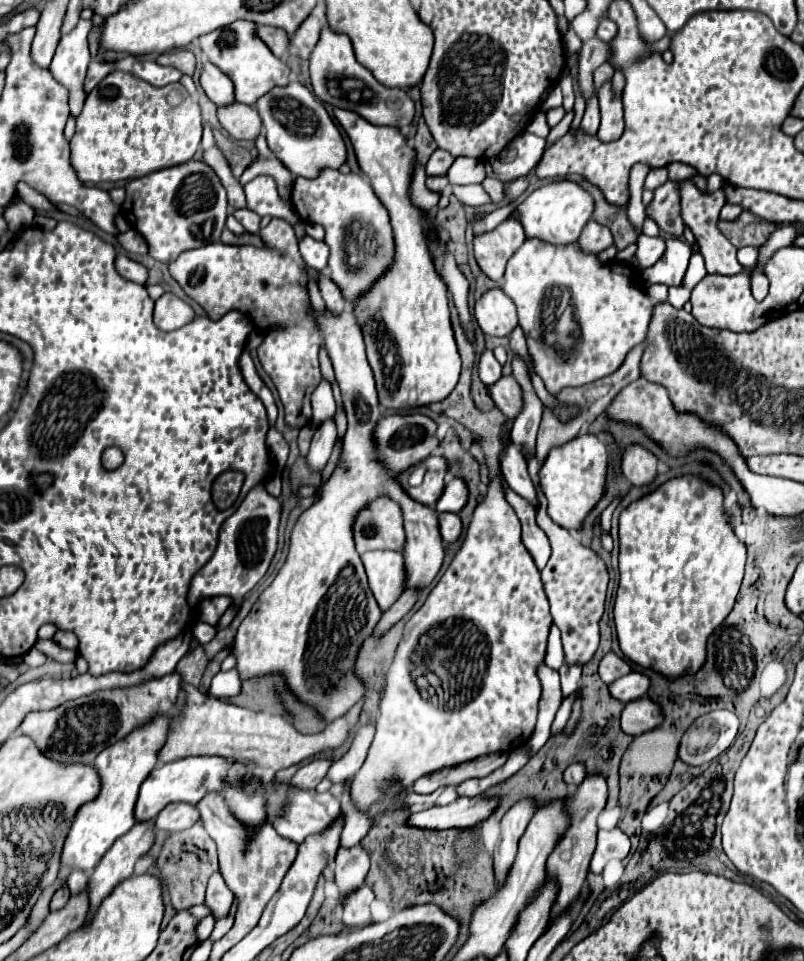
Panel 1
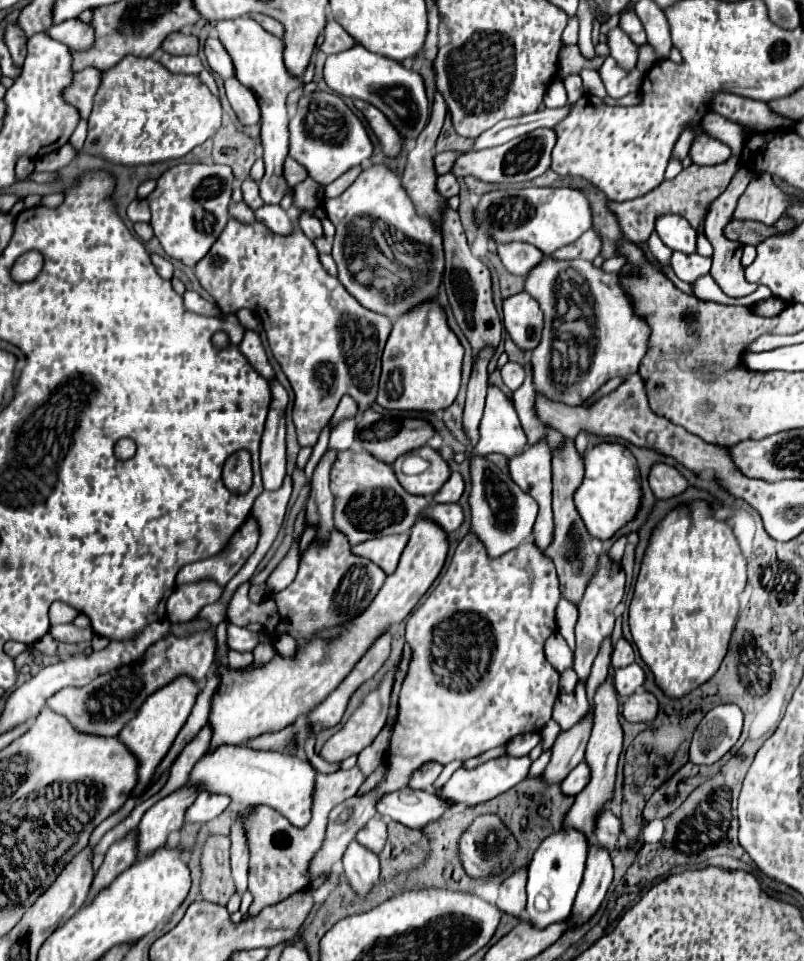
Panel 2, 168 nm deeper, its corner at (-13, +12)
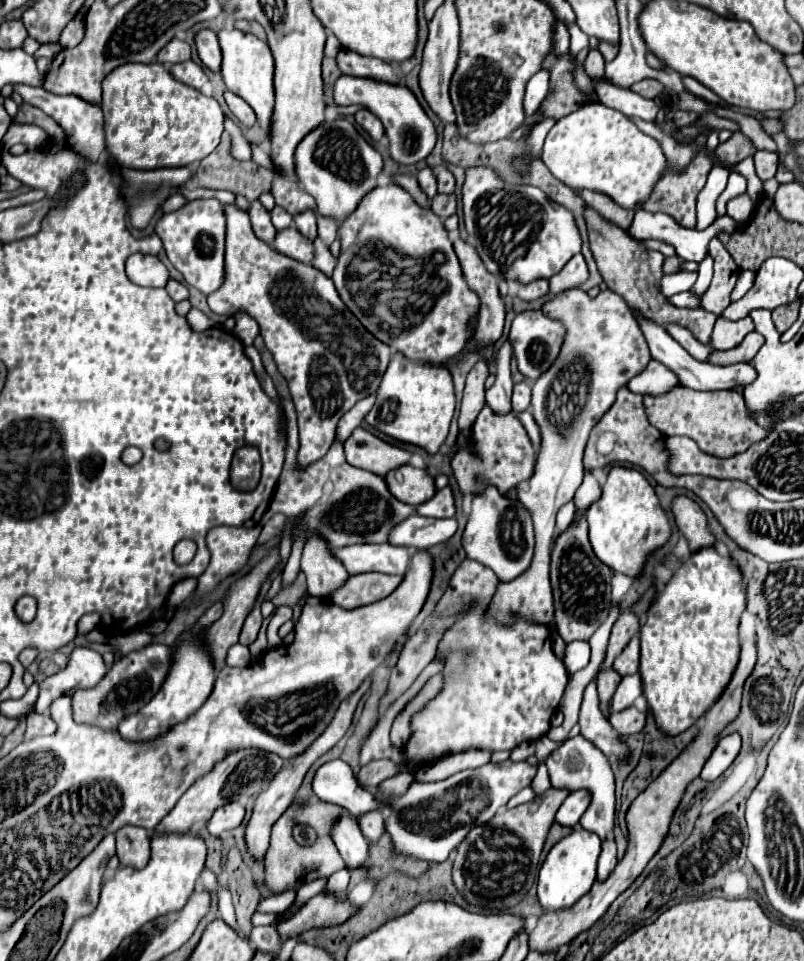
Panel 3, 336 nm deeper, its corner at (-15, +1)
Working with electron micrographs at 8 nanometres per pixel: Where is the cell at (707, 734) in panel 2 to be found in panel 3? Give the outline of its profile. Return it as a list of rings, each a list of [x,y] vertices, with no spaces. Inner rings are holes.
[[[732,732],[732,734],[728,734],[728,736],[718,738],[716,748],[712,750],[710,758],[706,760],[706,764],[704,764],[702,772],[700,772],[700,778],[712,782],[712,780],[716,780],[718,776],[722,776],[724,770],[726,770],[726,768],[734,762],[734,758],[738,756],[738,752],[740,752],[740,734]]]

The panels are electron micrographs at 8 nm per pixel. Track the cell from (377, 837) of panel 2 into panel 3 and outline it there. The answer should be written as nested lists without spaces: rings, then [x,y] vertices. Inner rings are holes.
[[[372,812],[372,814],[360,816],[358,824],[360,824],[360,830],[362,830],[364,838],[366,838],[370,844],[376,844],[376,842],[380,840],[380,836],[386,832],[384,816],[382,816],[380,812]]]

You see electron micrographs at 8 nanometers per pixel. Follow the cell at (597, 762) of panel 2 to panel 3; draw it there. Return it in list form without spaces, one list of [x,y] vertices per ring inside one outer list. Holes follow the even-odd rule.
[[[608,670],[608,672],[600,672],[598,674],[598,696],[600,696],[600,710],[606,718],[610,718],[612,710],[610,710],[610,700],[612,700],[612,694],[616,692],[616,686],[620,684],[620,676],[614,672],[614,670]]]

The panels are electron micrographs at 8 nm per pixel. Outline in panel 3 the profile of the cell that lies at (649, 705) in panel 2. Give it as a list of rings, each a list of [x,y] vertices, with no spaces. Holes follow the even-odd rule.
[[[630,706],[628,710],[614,712],[610,716],[610,724],[618,734],[626,734],[626,736],[628,734],[638,734],[638,732],[642,732],[642,728],[646,724],[646,714],[636,710],[634,706]]]

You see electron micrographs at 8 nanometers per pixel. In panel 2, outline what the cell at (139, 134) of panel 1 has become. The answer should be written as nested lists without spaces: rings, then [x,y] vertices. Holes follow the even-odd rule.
[[[122,57],[102,73],[84,151],[122,165],[180,159],[210,139],[222,121],[220,101],[194,75],[176,75],[152,57]]]

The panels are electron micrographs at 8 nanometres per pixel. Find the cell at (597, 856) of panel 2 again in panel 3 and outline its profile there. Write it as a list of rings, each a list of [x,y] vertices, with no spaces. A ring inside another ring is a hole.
[[[604,840],[602,842],[602,852],[598,858],[598,882],[604,882],[608,878],[608,874],[612,874],[612,870],[616,868],[618,858],[616,858],[616,844],[614,840]]]

